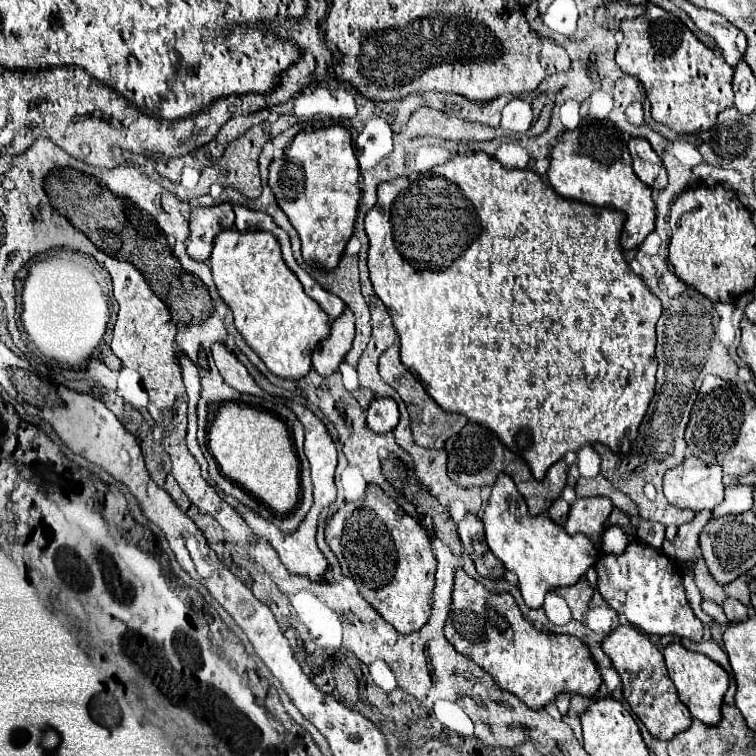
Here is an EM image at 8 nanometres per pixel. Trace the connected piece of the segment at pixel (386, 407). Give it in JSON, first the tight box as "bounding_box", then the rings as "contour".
{"bounding_box":[366,397,398,433],"contour":[[[374,397],[368,411],[366,411],[366,423],[376,433],[392,431],[398,423],[398,405],[392,397]]]}

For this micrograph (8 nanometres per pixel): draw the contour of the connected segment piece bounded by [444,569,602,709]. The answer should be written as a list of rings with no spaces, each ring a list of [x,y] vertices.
[[[456,569],[454,587],[452,587],[452,609],[444,625],[444,637],[448,643],[470,661],[478,663],[484,671],[488,671],[496,685],[504,691],[510,691],[518,699],[522,699],[530,709],[542,709],[548,701],[554,701],[558,693],[566,691],[570,695],[578,693],[584,697],[594,697],[602,683],[600,671],[590,657],[588,647],[570,635],[554,635],[538,631],[530,621],[526,621],[510,593],[490,593],[482,583],[468,577],[464,569]]]

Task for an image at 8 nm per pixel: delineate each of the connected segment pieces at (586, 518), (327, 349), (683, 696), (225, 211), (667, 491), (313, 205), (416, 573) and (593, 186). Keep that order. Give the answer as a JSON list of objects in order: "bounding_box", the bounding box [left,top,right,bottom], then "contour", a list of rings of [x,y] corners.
[{"bounding_box":[566,497,614,537],"contour":[[[578,497],[568,513],[566,519],[566,533],[584,533],[588,537],[602,533],[602,527],[612,513],[614,505],[608,497]]]},{"bounding_box":[312,307,354,375],"contour":[[[346,307],[344,313],[330,323],[330,333],[322,339],[312,353],[312,367],[320,375],[332,375],[338,371],[338,363],[344,361],[354,339],[354,315]]]},{"bounding_box":[664,643,730,725],"contour":[[[670,643],[664,647],[664,661],[668,667],[670,679],[674,681],[676,689],[678,689],[680,701],[686,703],[692,717],[700,719],[706,725],[718,723],[720,721],[720,705],[724,701],[724,693],[726,693],[728,683],[730,683],[728,673],[718,663],[708,659],[706,655],[688,651],[680,643]]]},{"bounding_box":[186,203,234,261],"contour":[[[230,203],[194,207],[190,213],[190,239],[186,243],[188,255],[196,261],[208,261],[214,237],[228,227],[234,227],[234,211]]]},{"bounding_box":[664,455,724,509],"contour":[[[688,455],[680,465],[664,473],[664,495],[680,509],[714,509],[724,499],[722,467],[704,465],[696,455]]]},{"bounding_box":[268,125,358,269],"contour":[[[340,125],[300,131],[284,155],[272,163],[268,185],[300,235],[302,257],[308,265],[332,269],[344,255],[358,213],[358,177],[358,159],[350,131]]]},{"bounding_box":[324,485,436,633],"contour":[[[368,485],[362,503],[344,503],[334,515],[326,519],[324,537],[340,561],[342,573],[354,579],[360,595],[378,611],[378,615],[390,623],[400,633],[412,633],[424,627],[430,615],[430,597],[432,597],[432,579],[436,573],[436,559],[430,545],[430,535],[426,529],[412,519],[398,503],[388,497],[382,487]]]},{"bounding_box":[548,119,656,247],"contour":[[[582,119],[574,131],[566,131],[558,137],[552,149],[552,163],[548,169],[550,185],[568,199],[576,199],[588,205],[604,205],[626,213],[626,227],[622,233],[622,247],[638,247],[646,235],[654,231],[656,207],[652,201],[652,189],[646,187],[632,169],[632,159],[622,133],[606,121]]]}]

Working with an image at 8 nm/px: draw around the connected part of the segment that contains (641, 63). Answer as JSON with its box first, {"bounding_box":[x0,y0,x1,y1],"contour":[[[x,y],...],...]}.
{"bounding_box":[616,3,734,135],"contour":[[[646,3],[646,11],[636,19],[624,19],[620,29],[624,33],[624,39],[616,49],[616,63],[624,73],[636,77],[642,83],[646,97],[650,99],[652,105],[654,121],[668,125],[680,135],[708,131],[712,125],[716,125],[720,111],[734,105],[734,91],[732,91],[734,69],[724,61],[718,49],[710,49],[702,41],[698,41],[694,33],[678,17],[674,17],[672,13],[664,11],[654,3]]]}

